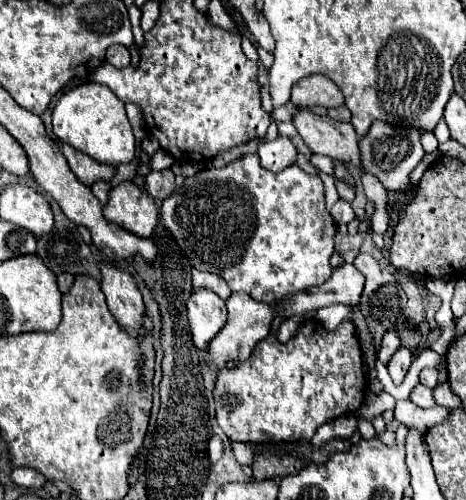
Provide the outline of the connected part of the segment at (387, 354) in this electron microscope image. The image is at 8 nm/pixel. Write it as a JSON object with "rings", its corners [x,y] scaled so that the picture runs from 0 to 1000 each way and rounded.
{"rings":[[[830,660],[830,668],[818,680],[818,700],[813,700],[813,712],[809,712],[813,724],[818,728],[835,728],[839,712],[848,708],[848,700],[856,700],[856,692],[861,692],[861,684],[856,684],[852,664],[848,660]]]}

